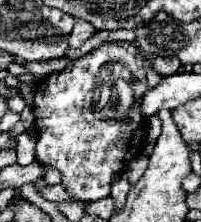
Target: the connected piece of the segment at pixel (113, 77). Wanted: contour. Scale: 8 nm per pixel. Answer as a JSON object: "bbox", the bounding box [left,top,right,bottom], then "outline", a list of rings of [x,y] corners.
{"bbox":[34,43,164,203],"outline":[[[106,43],[100,49],[76,59],[68,65],[68,75],[48,75],[40,81],[34,99],[34,127],[38,133],[36,159],[50,165],[62,173],[62,185],[72,193],[72,197],[92,203],[110,195],[112,177],[126,169],[128,161],[136,157],[144,143],[146,119],[144,113],[134,107],[142,101],[144,93],[154,89],[164,75],[152,69],[150,59],[146,59],[130,43]]]}

